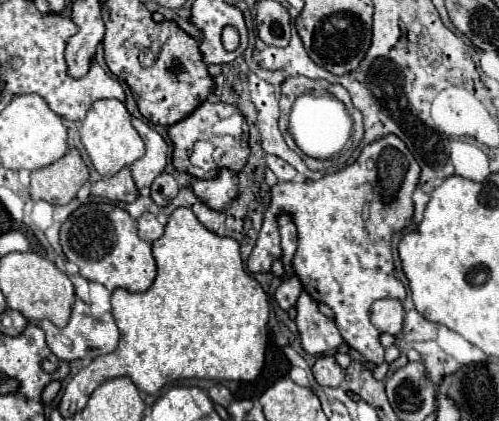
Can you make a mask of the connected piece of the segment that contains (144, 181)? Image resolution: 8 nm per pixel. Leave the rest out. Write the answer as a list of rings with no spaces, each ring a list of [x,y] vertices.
[[[132,119],[132,125],[134,125],[134,129],[138,131],[138,135],[142,137],[142,141],[144,141],[144,145],[146,145],[144,157],[138,159],[138,161],[130,167],[130,173],[132,173],[132,179],[134,179],[136,187],[142,189],[142,187],[150,187],[152,181],[164,171],[168,145],[166,145],[166,141],[164,141],[152,127],[148,127],[144,121]]]

